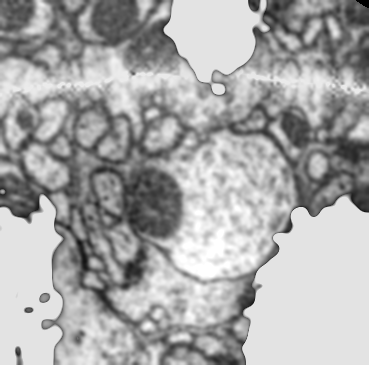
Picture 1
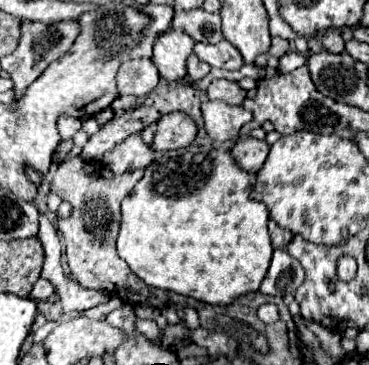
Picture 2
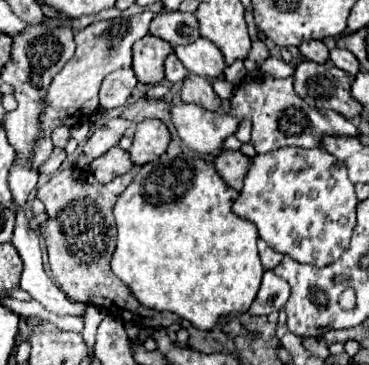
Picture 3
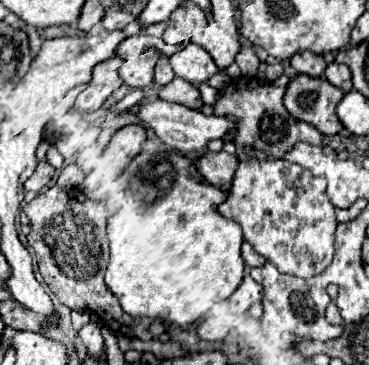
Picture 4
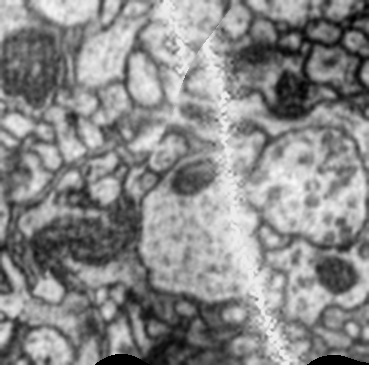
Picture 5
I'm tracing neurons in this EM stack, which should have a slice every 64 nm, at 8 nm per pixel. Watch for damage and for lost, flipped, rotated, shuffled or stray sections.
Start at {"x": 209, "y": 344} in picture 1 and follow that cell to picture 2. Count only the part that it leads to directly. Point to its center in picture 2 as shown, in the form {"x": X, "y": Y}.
{"x": 42, "y": 289}

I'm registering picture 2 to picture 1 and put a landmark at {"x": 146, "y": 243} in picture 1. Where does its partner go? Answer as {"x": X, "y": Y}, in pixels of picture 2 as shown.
{"x": 135, "y": 177}

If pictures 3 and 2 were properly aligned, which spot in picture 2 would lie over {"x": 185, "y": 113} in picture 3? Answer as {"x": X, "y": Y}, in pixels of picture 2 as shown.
{"x": 210, "y": 109}

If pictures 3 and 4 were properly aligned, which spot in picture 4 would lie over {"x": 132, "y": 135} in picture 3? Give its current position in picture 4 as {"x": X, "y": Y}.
{"x": 107, "y": 138}

